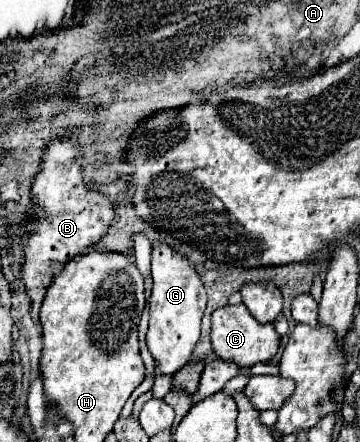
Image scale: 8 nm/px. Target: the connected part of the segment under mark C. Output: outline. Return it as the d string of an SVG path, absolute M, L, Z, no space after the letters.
M226 305L220 307L212 313L212 333L210 333L210 341L212 341L212 351L224 359L224 361L232 361L238 367L248 367L254 363L266 363L270 361L276 353L278 353L278 345L280 345L280 337L274 331L272 323L258 323L252 313L248 311L246 305Z

